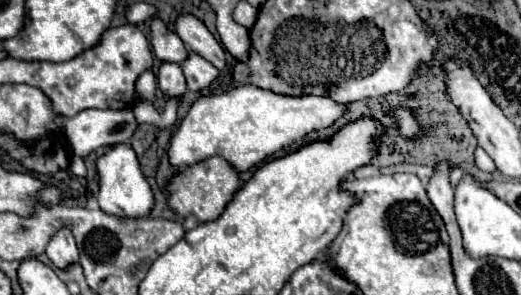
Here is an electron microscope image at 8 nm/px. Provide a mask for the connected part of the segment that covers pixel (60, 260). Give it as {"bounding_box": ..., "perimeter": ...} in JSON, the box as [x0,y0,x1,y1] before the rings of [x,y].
{"bounding_box":[46,229,78,269],"perimeter":[[[66,229],[58,231],[58,235],[54,235],[54,239],[50,241],[46,255],[58,269],[68,269],[70,265],[78,263],[78,249],[76,249],[74,237],[70,235],[70,231]]]}

